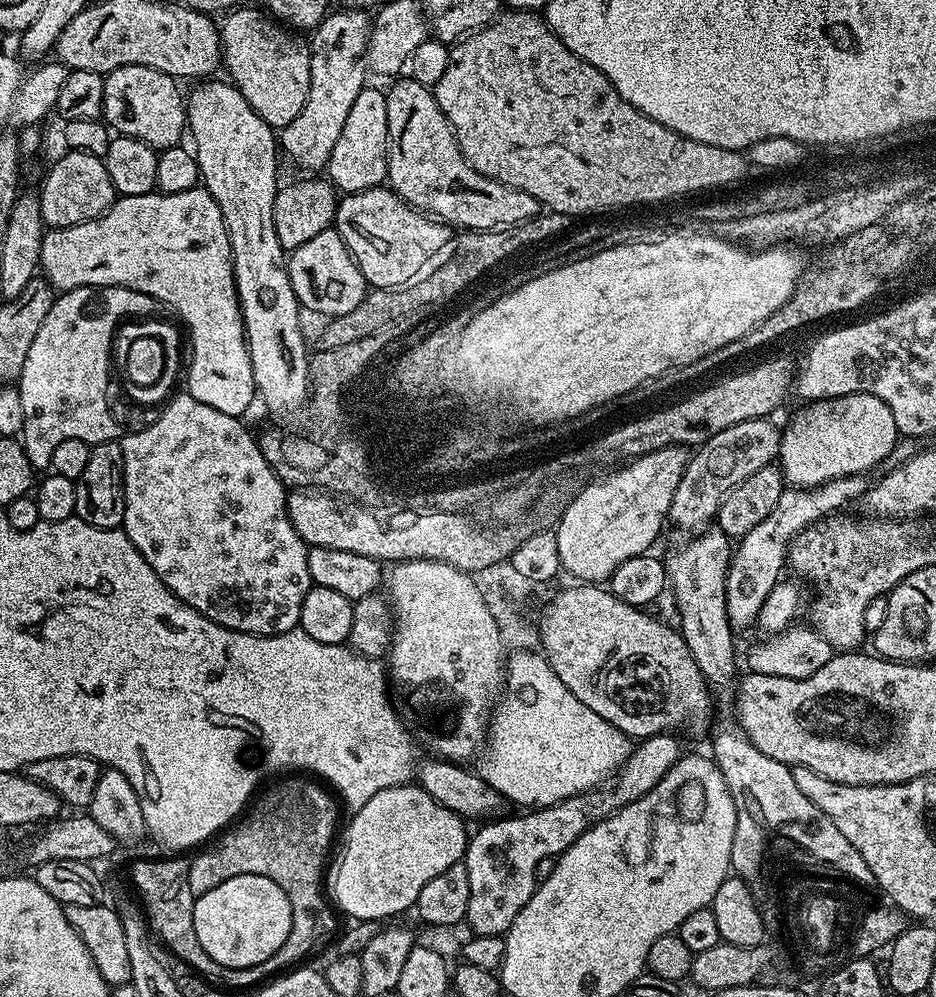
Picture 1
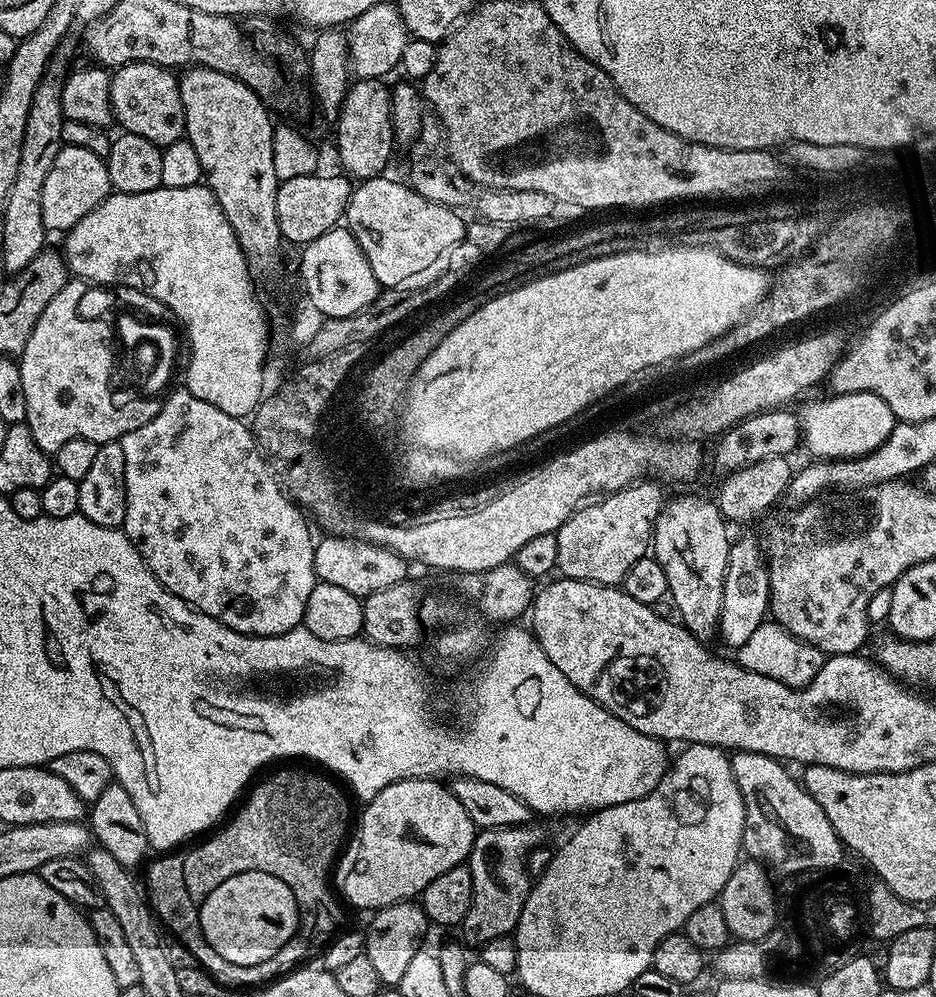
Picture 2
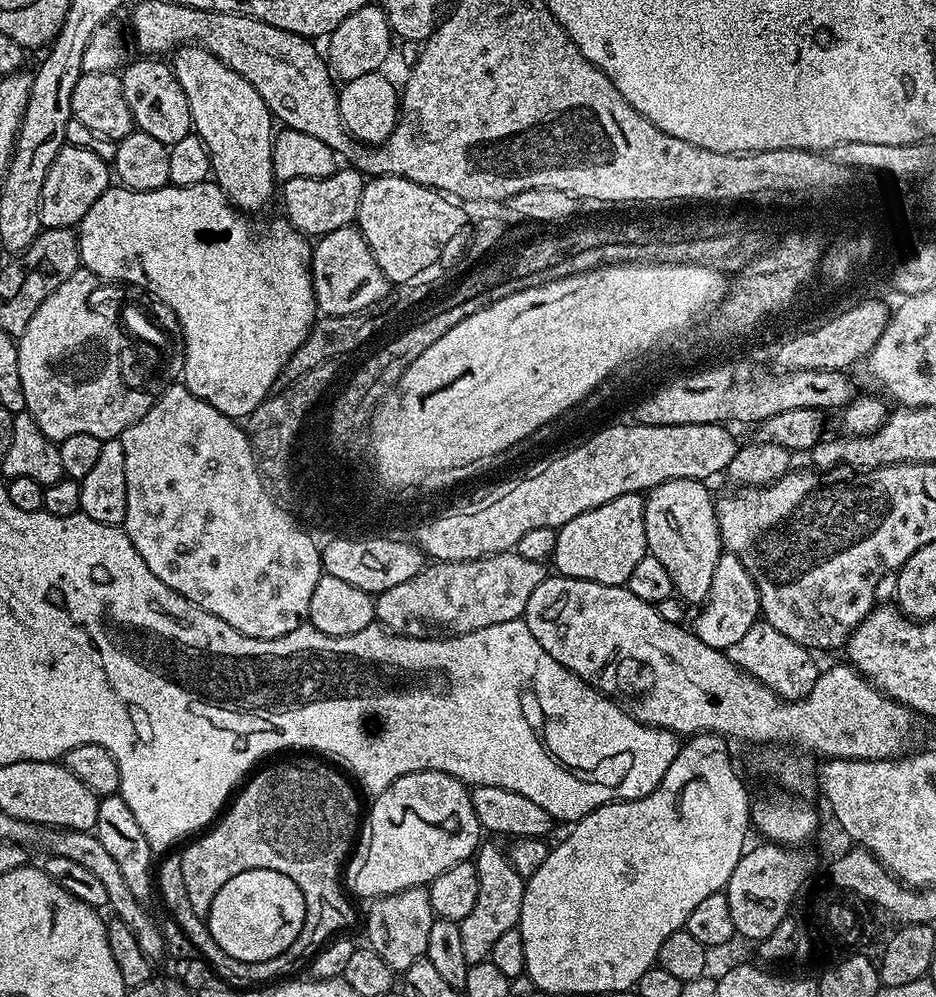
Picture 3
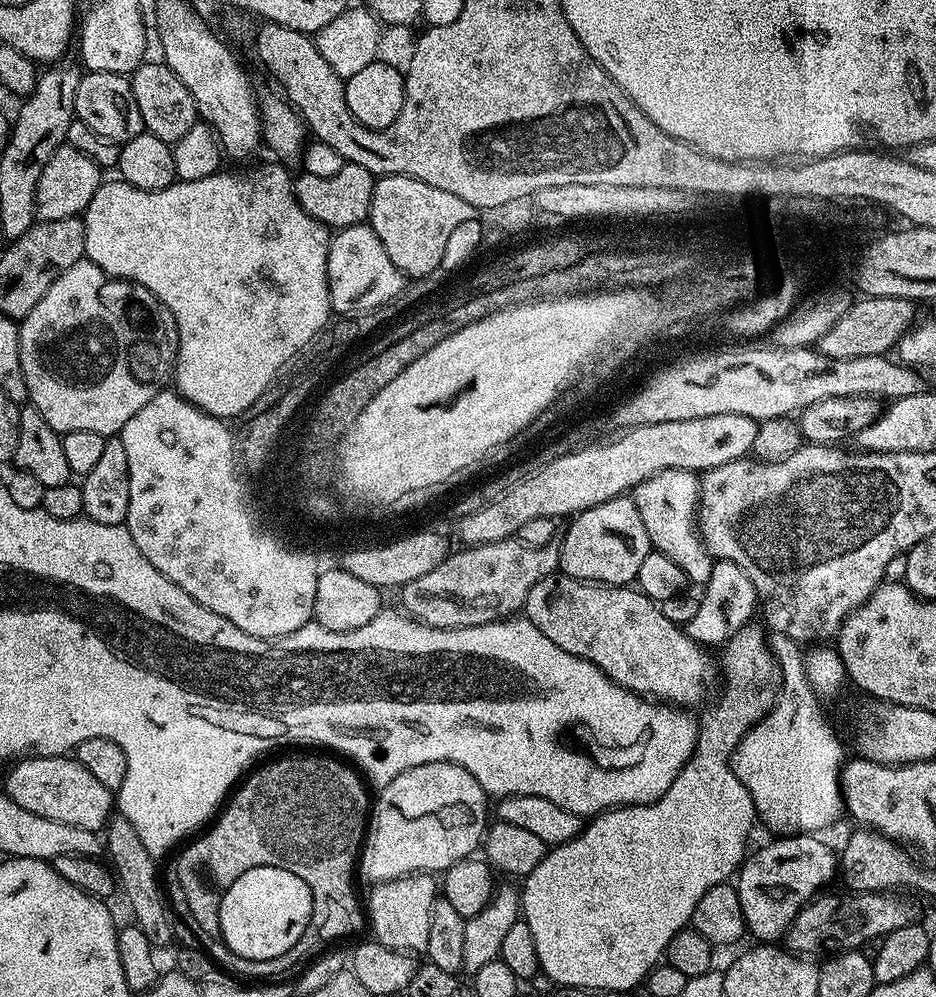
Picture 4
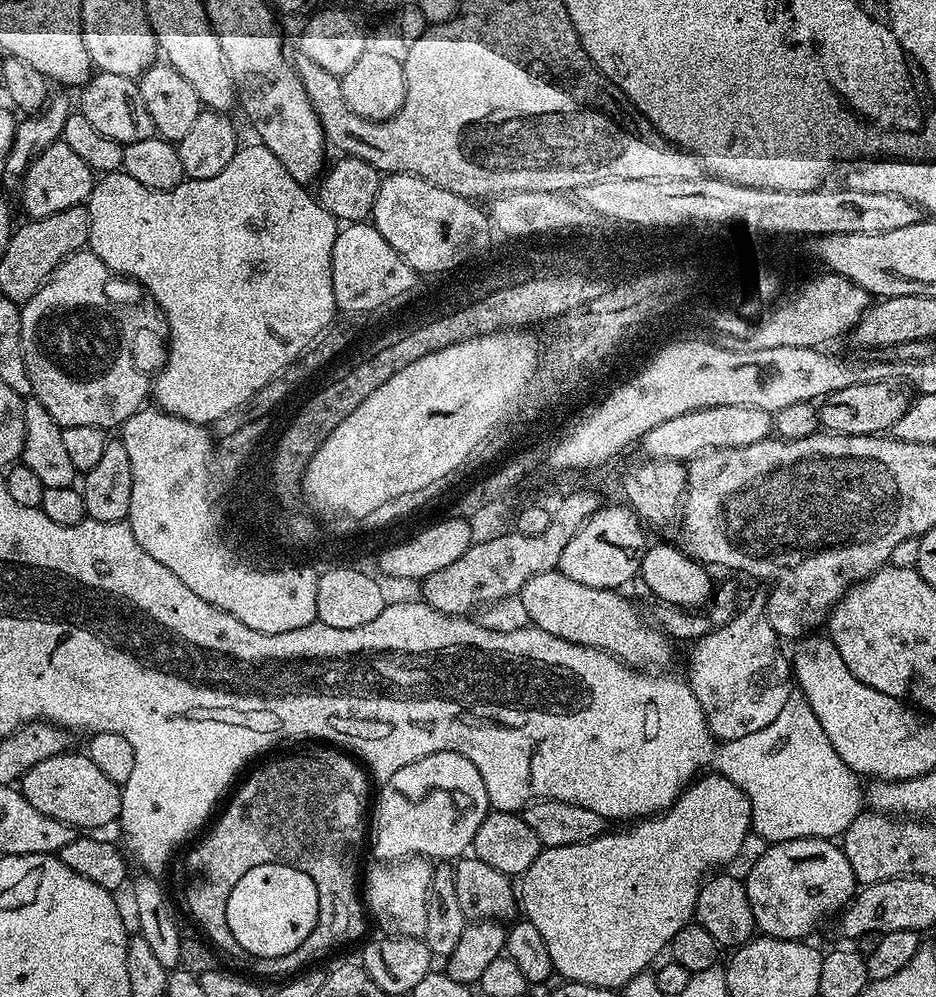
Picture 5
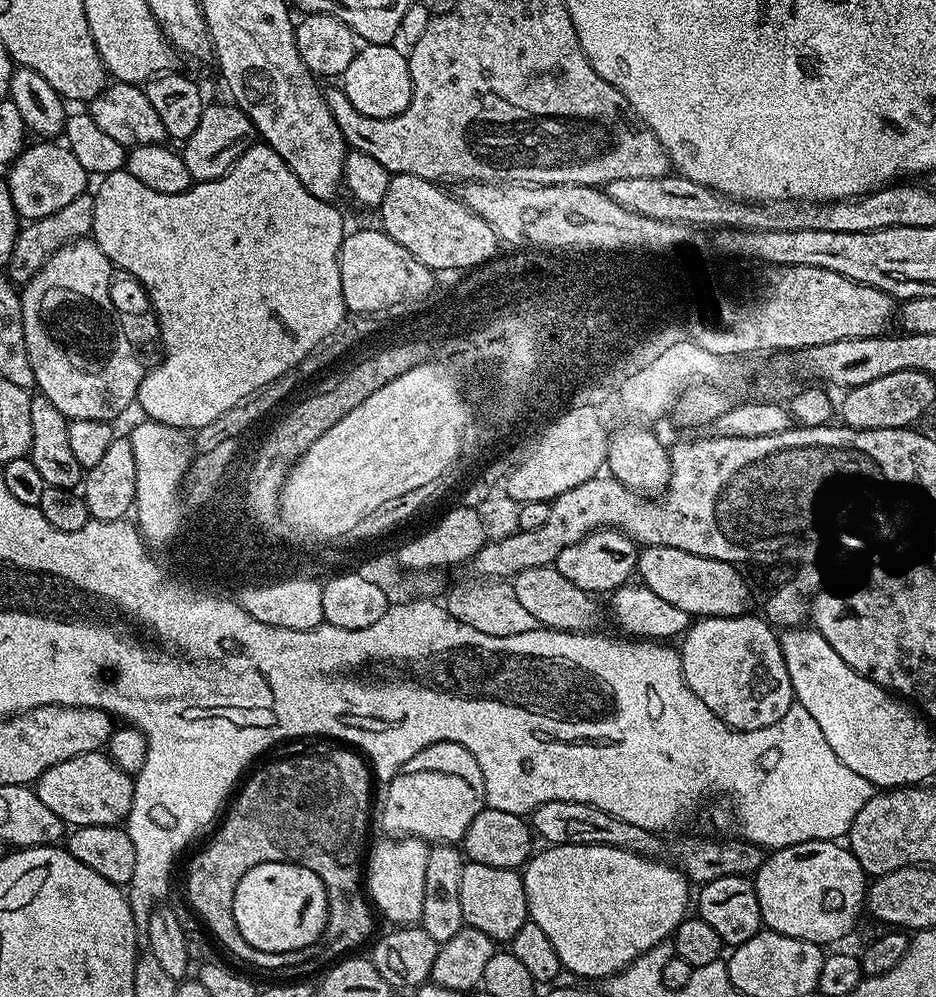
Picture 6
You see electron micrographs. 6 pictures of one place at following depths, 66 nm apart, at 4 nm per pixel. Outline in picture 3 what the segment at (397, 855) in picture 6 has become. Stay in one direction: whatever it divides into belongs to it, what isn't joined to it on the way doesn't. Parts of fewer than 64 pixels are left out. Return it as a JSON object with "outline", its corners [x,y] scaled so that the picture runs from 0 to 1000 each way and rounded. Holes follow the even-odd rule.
{"outline":[[[456,890],[435,891],[428,895],[422,895],[416,899],[403,899],[396,904],[393,915],[393,943],[392,950],[397,951],[417,969],[420,976],[431,977],[442,965],[447,965],[456,956],[459,945],[459,929],[464,922],[464,916],[459,909]]]}

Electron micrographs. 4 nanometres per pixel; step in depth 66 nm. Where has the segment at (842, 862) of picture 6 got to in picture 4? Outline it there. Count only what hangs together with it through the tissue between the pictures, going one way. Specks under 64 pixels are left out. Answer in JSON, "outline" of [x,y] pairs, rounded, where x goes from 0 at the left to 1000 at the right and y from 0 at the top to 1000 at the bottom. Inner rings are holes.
{"outline":[[[838,837],[826,847],[812,851],[796,862],[788,872],[784,890],[788,905],[793,905],[795,930],[812,945],[829,945],[841,935],[846,923],[859,908],[895,879],[895,859],[872,837]]]}

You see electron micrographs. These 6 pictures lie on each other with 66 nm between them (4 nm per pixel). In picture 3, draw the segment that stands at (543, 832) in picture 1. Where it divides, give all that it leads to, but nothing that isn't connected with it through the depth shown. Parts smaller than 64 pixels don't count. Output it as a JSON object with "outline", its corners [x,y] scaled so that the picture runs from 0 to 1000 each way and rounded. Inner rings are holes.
{"outline":[[[514,846],[507,860],[509,876],[513,882],[511,905],[506,905],[506,913],[490,924],[494,937],[494,953],[498,956],[498,965],[510,967],[522,962],[528,953],[528,945],[541,937],[541,933],[552,930],[558,917],[558,897],[562,886],[561,880],[549,873],[543,864],[543,856],[530,847]]]}

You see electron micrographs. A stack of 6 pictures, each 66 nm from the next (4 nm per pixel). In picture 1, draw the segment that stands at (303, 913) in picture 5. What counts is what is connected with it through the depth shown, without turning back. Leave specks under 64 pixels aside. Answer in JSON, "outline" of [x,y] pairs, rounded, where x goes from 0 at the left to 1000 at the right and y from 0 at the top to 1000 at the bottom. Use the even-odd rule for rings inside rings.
{"outline":[[[268,875],[241,881],[241,885],[220,893],[207,905],[207,937],[212,937],[212,945],[216,945],[220,957],[224,957],[224,961],[237,969],[270,971],[274,967],[282,967],[284,961],[295,959],[302,952],[306,941],[311,936],[310,901],[306,901],[306,893],[301,893],[301,889],[297,889],[297,885],[286,879]]]}

